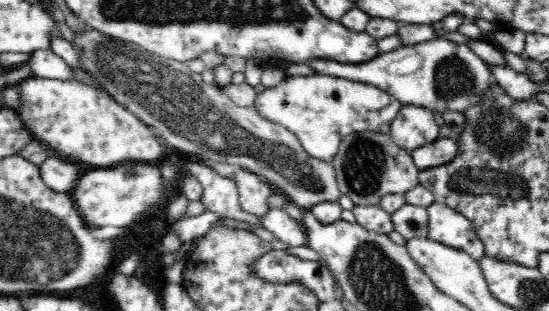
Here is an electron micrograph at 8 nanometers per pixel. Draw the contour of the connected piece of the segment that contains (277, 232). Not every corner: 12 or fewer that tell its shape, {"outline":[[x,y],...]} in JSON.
{"outline":[[270,208],[259,225],[288,246],[305,247],[301,224],[285,210]]}

